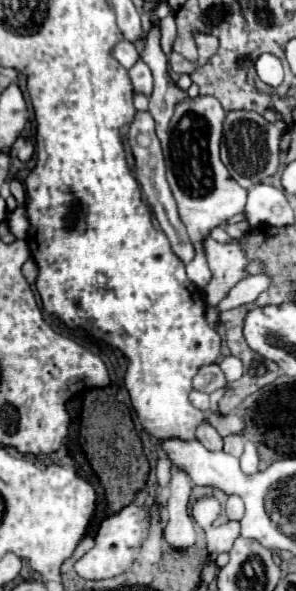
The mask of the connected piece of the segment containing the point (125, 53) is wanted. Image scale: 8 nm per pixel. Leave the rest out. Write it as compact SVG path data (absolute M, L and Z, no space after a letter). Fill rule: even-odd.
M121 40L121 42L115 46L113 54L115 54L115 58L117 58L125 68L131 68L131 66L139 60L139 54L137 54L135 46L133 46L129 40Z

